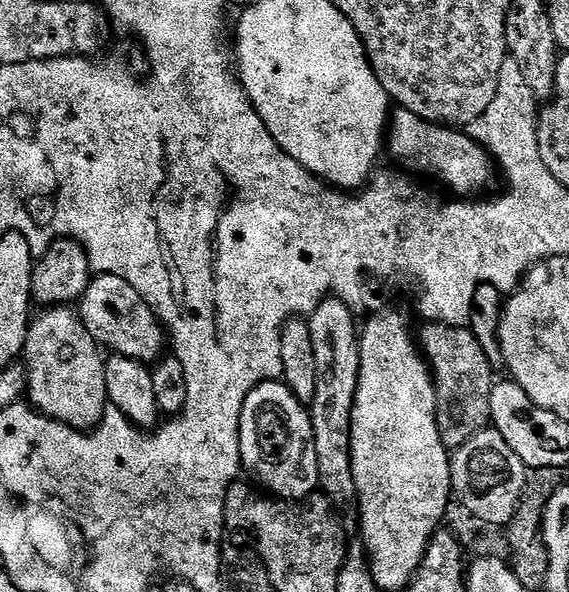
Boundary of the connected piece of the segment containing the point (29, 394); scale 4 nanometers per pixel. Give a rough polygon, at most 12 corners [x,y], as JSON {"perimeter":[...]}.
{"perimeter":[[71,306],[28,324],[26,399],[88,431],[109,410],[105,356]]}

